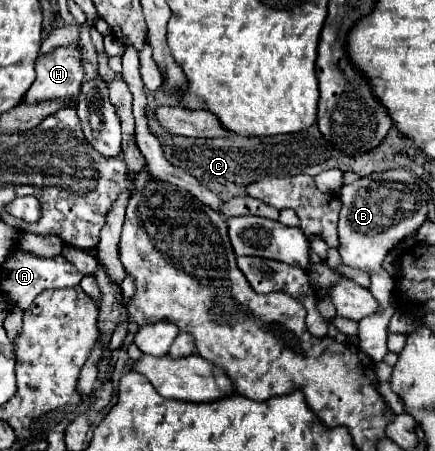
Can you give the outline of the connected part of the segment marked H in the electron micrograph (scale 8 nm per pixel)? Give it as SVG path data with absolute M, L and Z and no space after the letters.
M60 45L36 59L36 81L24 101L40 103L54 97L78 97L82 81L84 65L80 45Z

